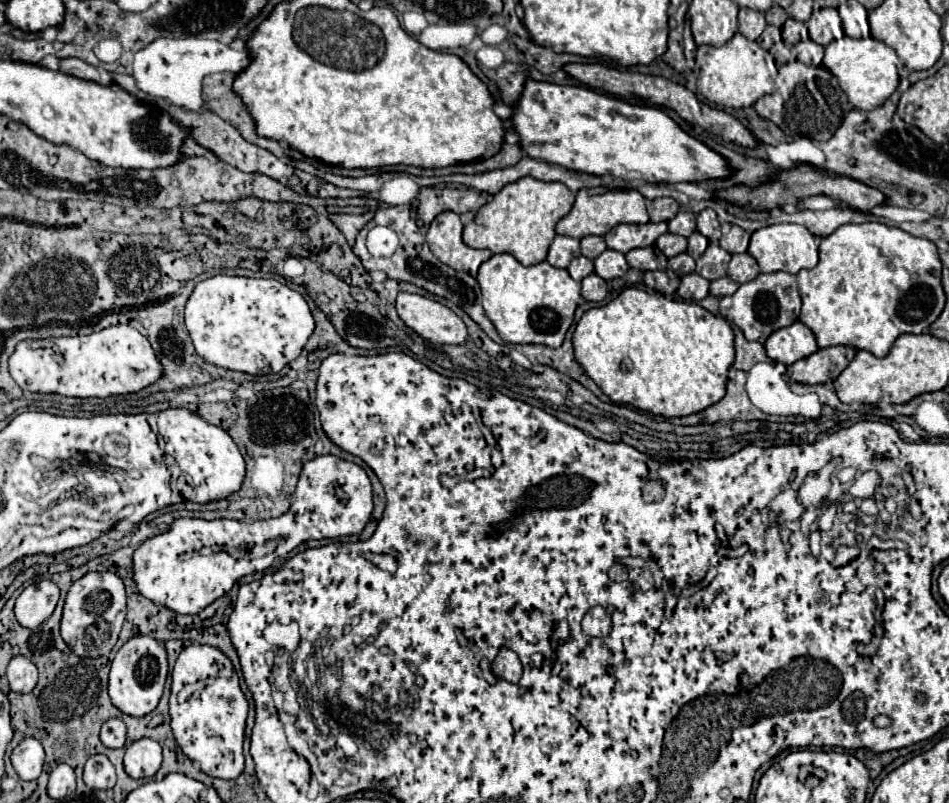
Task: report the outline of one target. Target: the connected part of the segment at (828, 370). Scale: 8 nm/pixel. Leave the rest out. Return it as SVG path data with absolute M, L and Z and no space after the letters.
M837 345L837 347L827 347L819 349L813 355L799 359L789 367L789 375L797 383L827 383L833 375L833 379L853 361L855 357L853 347Z

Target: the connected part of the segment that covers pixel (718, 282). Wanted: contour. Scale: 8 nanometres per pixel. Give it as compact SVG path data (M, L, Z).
M721 277L721 279L715 279L711 283L711 295L715 297L725 297L725 295L733 295L737 291L739 283L735 283L731 277Z

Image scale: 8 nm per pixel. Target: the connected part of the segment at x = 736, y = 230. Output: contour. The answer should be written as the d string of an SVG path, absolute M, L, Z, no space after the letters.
M723 225L723 237L719 239L719 243L729 253L743 253L743 251L747 251L749 233L745 229L741 229L739 225Z

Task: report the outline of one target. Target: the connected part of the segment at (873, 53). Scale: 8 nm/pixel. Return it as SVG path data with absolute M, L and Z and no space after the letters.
M835 39L825 47L823 65L837 77L841 89L847 93L855 109L875 109L883 105L899 85L897 53L879 39Z

